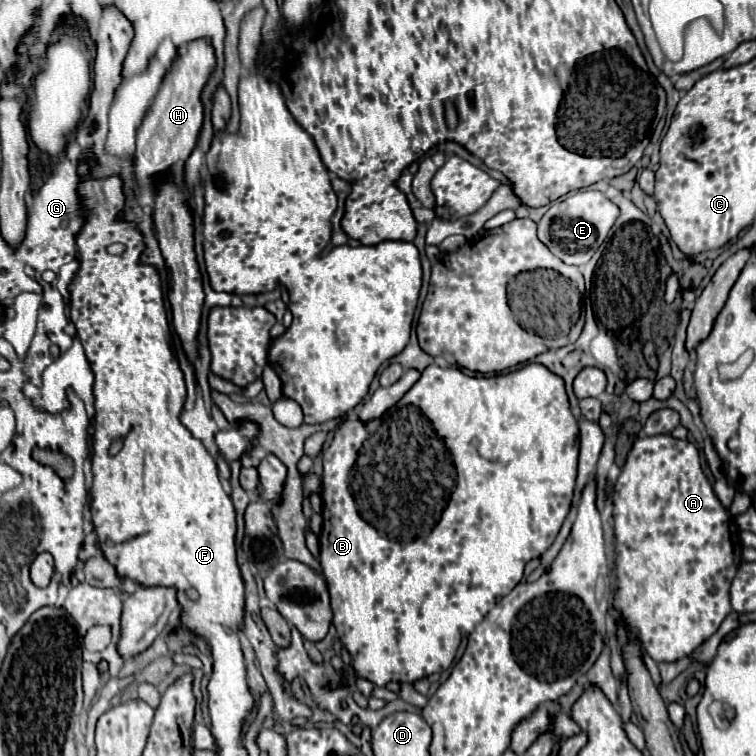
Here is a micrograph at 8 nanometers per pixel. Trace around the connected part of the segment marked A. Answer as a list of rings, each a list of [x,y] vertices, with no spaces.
[[[671,435],[639,437],[615,483],[613,525],[617,591],[611,605],[623,613],[627,627],[639,633],[639,641],[653,661],[669,663],[689,655],[731,613],[729,587],[741,565],[743,549],[739,527],[705,477],[697,447]]]

